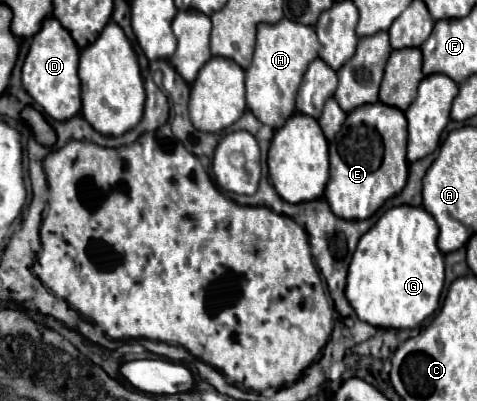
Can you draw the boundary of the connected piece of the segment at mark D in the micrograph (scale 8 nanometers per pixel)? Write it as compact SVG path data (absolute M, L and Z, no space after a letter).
M49 16L31 40L31 48L23 64L23 88L53 120L69 120L81 110L81 82L77 76L77 66L77 44L73 42L71 34L57 22L57 18Z

